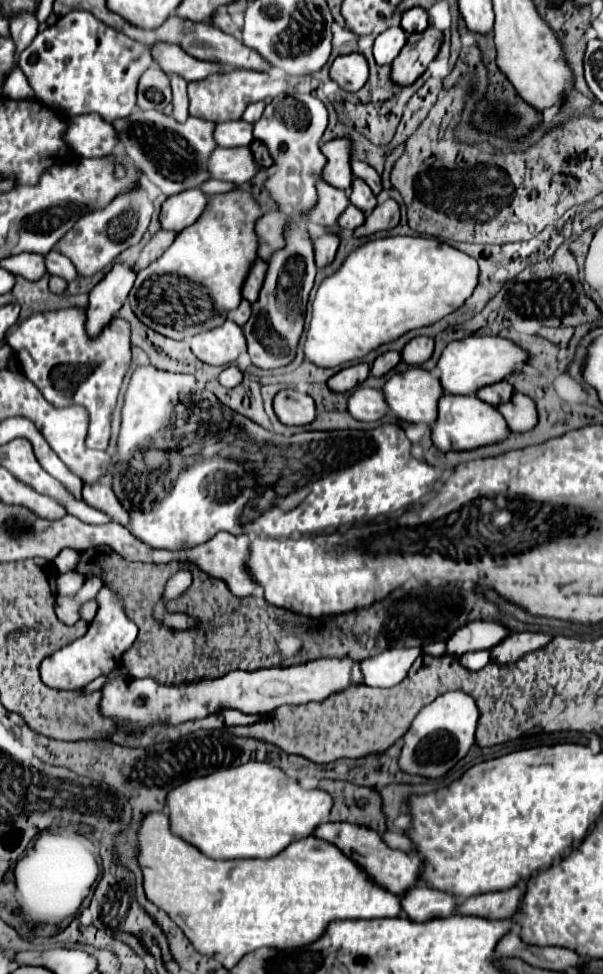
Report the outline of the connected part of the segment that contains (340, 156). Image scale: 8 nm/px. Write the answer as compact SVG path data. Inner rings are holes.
M336 138L320 146L322 154L326 156L326 166L322 170L322 178L342 190L350 190L352 184L352 168L350 168L350 158L352 158L352 140L350 138Z

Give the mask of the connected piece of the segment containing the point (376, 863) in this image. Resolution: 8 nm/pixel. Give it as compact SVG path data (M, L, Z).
M322 822L322 826L318 826L318 830L314 830L314 836L328 840L328 842L336 842L336 846L342 850L342 854L354 858L358 862L358 866L362 866L362 870L366 870L366 874L370 874L370 878L374 878L374 882L378 882L378 886L386 886L386 890L390 890L398 896L404 894L418 880L418 874L422 868L422 858L418 858L418 854L406 854L406 852L388 848L386 842L374 830L368 830L364 826L346 824L346 822Z

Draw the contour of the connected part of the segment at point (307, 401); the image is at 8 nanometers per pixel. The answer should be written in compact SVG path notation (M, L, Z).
M280 390L274 396L274 412L282 424L304 426L316 416L314 400L298 390Z

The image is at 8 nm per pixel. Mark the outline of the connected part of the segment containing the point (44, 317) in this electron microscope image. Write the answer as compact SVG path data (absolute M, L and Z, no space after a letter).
M80 308L34 314L10 332L8 346L18 356L22 374L36 384L52 406L62 408L80 404L88 410L90 421L86 446L106 450L112 410L130 364L130 324L116 316L94 340L86 336L84 324L86 312Z

